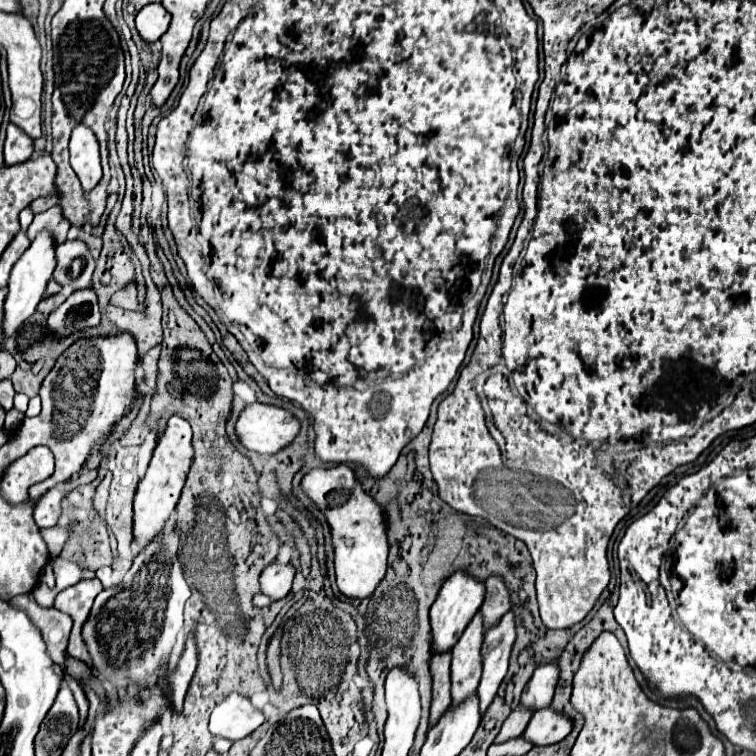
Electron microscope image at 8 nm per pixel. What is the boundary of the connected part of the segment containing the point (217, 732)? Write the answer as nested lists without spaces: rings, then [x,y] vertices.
[[[233,693],[213,709],[209,731],[215,737],[237,741],[253,733],[263,723],[263,719],[263,713],[257,711],[247,697]]]

